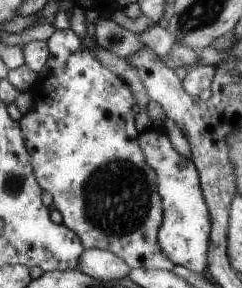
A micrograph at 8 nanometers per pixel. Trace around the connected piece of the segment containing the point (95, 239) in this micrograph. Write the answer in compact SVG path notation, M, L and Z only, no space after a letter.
M55 29L53 35L46 40L48 44L47 50L49 56L41 70L37 72L38 80L32 85L31 93L35 96L35 108L24 114L20 123L25 126L25 138L29 138L29 154L33 154L33 166L35 167L35 175L39 180L40 186L44 187L45 192L49 192L53 198L52 204L56 206L56 210L61 212L63 224L74 230L80 236L84 243L85 249L97 248L109 252L113 252L127 262L130 268L143 267L146 269L161 269L164 271L172 271L177 268L172 259L165 255L164 250L160 246L159 230L163 220L163 211L161 197L157 192L157 175L156 171L147 164L139 144L137 144L137 130L135 130L135 120L131 114L131 106L133 106L133 94L131 88L115 76L109 68L105 68L79 40L79 36L69 29Z

